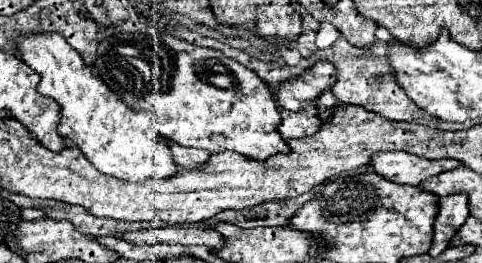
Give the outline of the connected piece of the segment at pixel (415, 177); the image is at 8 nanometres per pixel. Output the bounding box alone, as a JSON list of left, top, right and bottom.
[370,151,460,185]

